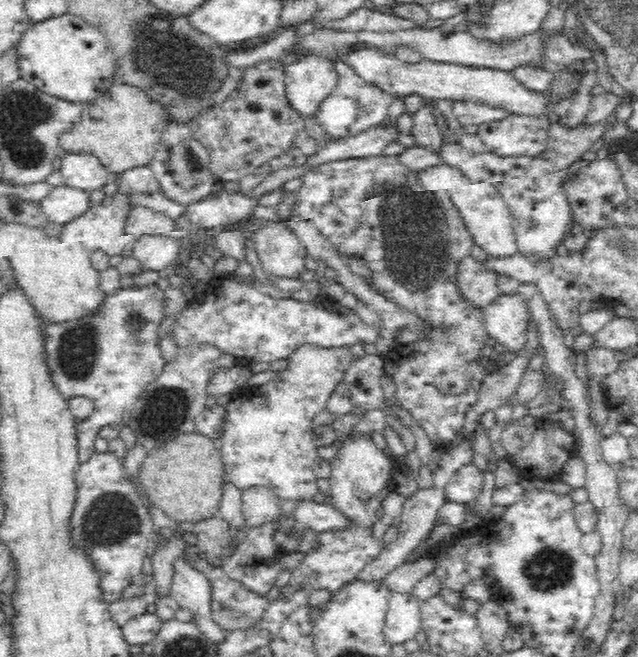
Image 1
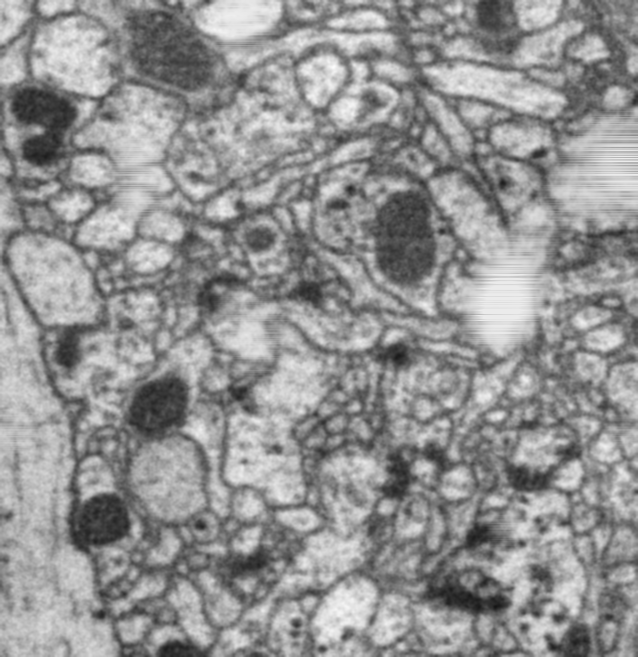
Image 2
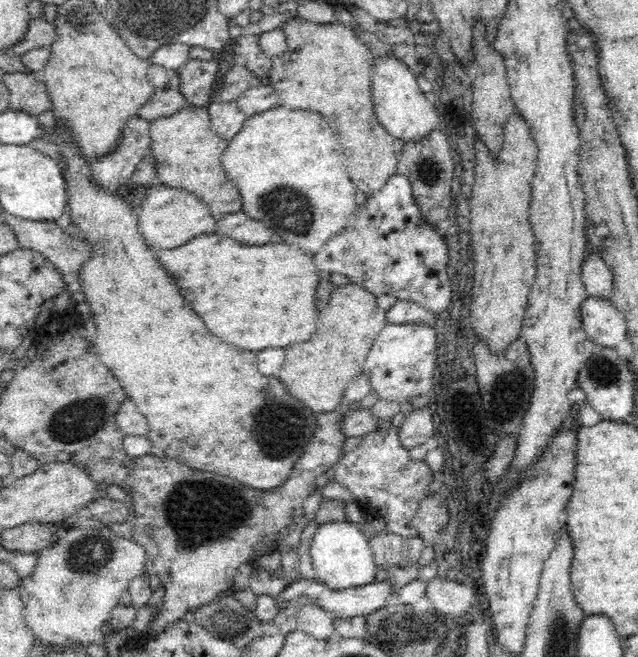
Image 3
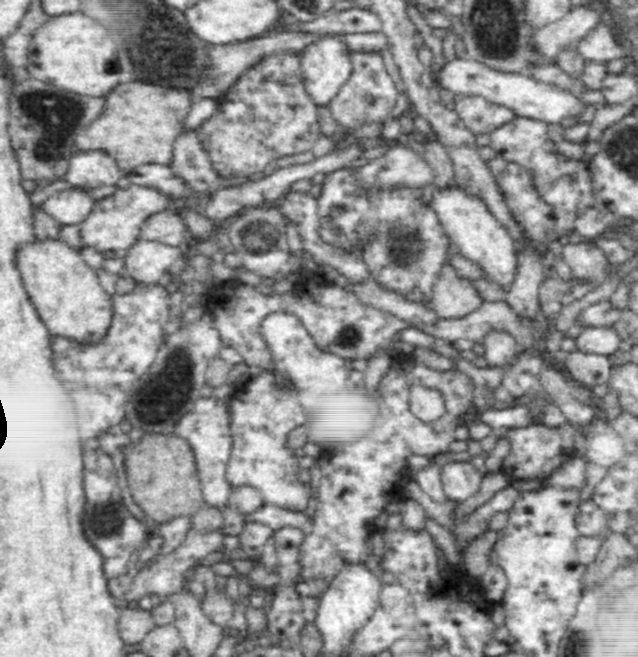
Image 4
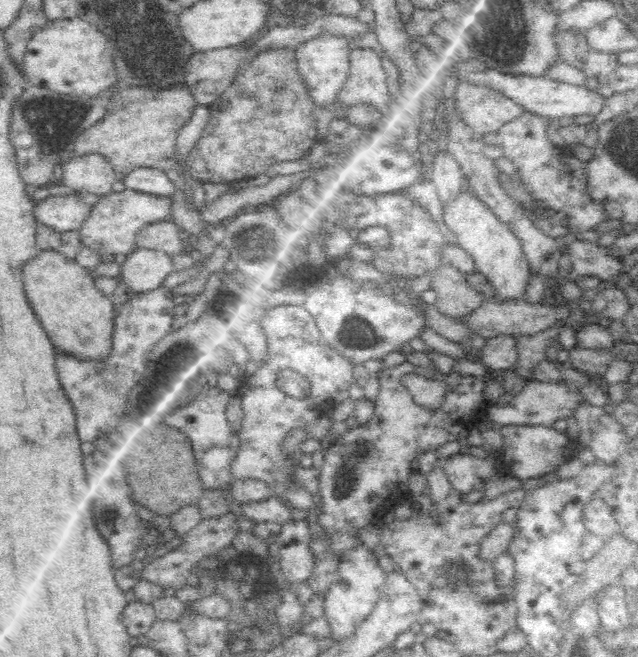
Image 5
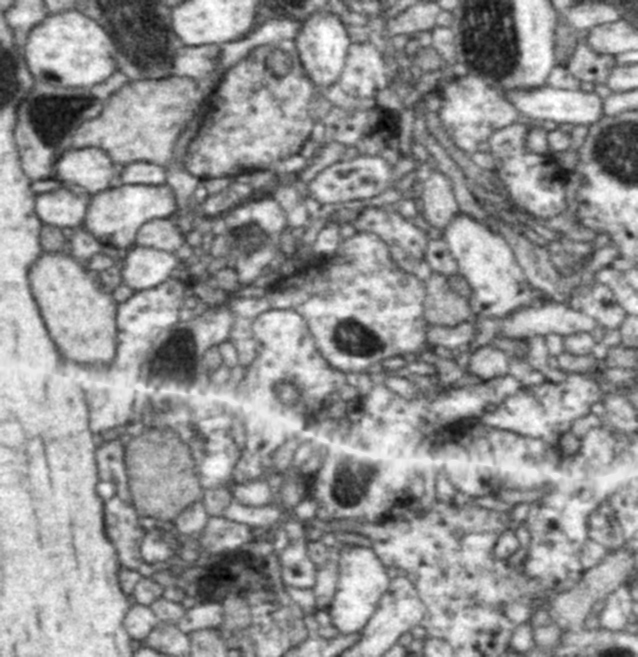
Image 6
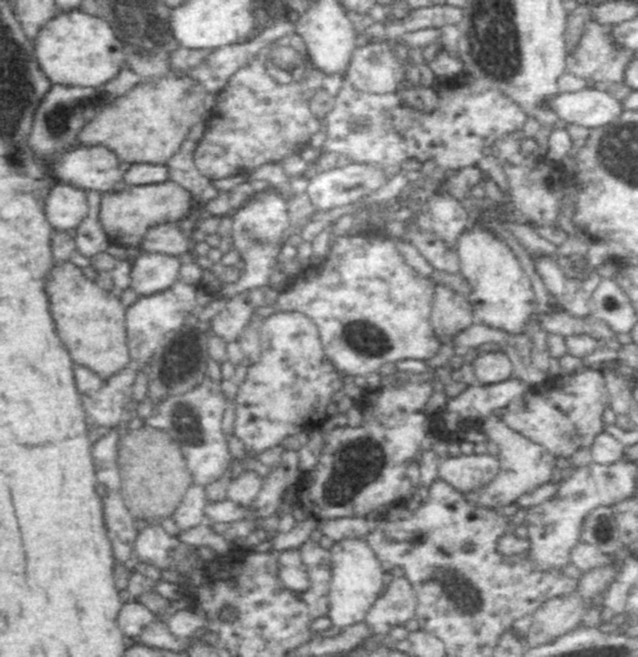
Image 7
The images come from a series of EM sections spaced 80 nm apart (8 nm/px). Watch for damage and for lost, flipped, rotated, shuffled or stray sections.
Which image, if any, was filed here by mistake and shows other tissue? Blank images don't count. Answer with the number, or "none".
3

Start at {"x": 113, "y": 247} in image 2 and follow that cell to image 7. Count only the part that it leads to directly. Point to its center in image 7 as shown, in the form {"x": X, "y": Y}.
{"x": 128, "y": 215}

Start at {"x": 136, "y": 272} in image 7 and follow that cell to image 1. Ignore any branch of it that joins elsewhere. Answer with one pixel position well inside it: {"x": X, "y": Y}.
{"x": 154, "y": 253}

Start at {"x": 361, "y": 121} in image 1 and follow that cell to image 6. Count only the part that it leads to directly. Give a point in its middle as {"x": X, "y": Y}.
{"x": 365, "y": 73}

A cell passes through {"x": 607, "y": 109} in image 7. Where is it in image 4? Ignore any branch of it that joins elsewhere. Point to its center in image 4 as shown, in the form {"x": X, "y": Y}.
{"x": 529, "y": 98}

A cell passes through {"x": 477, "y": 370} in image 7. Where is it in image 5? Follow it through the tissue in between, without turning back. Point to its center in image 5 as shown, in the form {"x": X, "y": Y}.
{"x": 500, "y": 354}

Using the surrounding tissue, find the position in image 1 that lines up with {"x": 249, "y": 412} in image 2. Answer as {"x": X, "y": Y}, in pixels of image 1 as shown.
{"x": 259, "y": 411}

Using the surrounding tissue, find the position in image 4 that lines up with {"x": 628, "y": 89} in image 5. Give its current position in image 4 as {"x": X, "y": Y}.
{"x": 624, "y": 94}

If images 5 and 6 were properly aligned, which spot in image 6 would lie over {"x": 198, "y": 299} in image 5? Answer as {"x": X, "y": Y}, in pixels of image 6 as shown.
{"x": 196, "y": 293}

